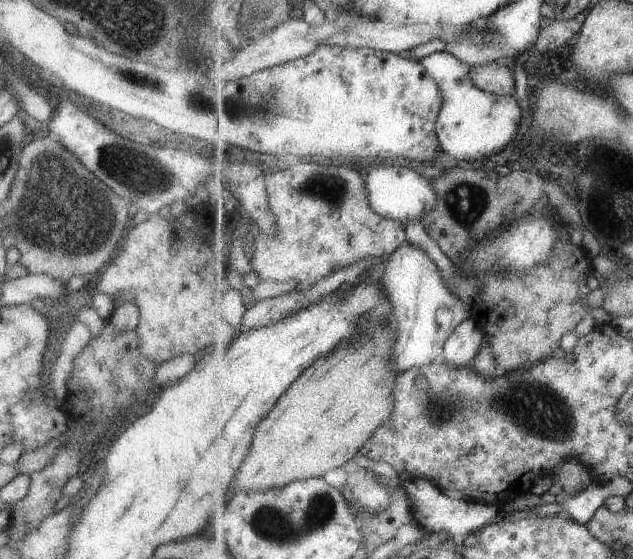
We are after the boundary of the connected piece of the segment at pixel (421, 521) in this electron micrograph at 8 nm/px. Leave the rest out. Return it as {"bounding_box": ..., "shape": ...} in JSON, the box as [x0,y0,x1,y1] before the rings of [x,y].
{"bounding_box":[407,479,501,538],"shape":[[[415,479],[407,482],[407,484],[408,491],[412,496],[413,516],[415,516],[413,521],[417,522],[419,526],[422,525],[433,531],[433,533],[447,530],[451,533],[451,536],[456,538],[465,537],[475,530],[481,532],[485,526],[491,525],[499,519],[501,509],[499,505],[488,505],[467,498],[454,500],[449,498],[447,492],[436,483],[425,479]]]}

